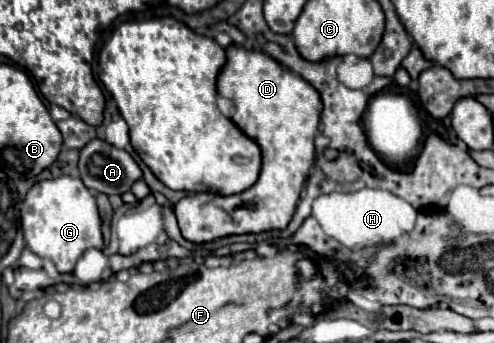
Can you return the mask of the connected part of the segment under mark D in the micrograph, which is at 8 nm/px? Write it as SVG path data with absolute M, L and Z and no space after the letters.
M228 46L226 66L218 76L218 94L234 102L232 122L260 146L262 170L258 182L236 196L188 194L174 204L178 228L192 244L206 244L234 234L284 230L316 160L314 140L320 134L322 100L302 76L292 74L264 52Z

